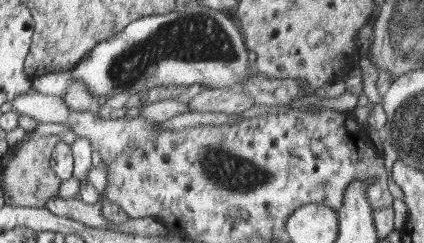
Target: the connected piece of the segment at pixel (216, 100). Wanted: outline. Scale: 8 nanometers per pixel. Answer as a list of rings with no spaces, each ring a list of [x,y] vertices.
[[[239,88],[207,89],[194,96],[187,103],[190,110],[196,112],[242,113],[252,106],[252,101],[244,98]]]

